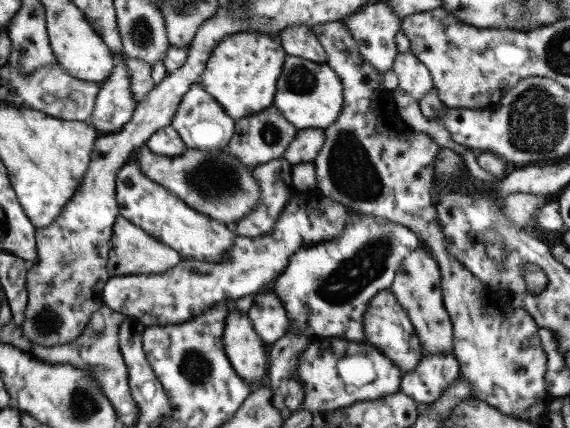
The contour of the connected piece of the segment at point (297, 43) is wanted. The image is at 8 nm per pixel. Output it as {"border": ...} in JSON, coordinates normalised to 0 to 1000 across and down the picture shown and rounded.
{"border":[[[512,61],[495,68],[491,100],[505,129],[539,138],[556,150],[568,150],[572,143],[567,110],[540,61]]]}

